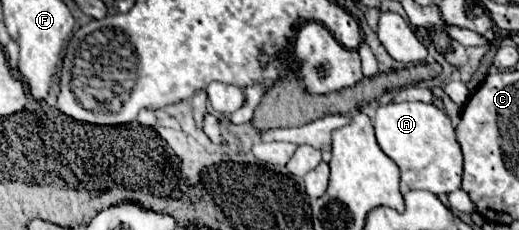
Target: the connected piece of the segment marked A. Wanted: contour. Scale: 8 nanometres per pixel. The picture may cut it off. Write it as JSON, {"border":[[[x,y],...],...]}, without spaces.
{"border":[[[388,103],[378,107],[374,131],[380,149],[400,167],[400,193],[424,189],[434,195],[446,195],[460,189],[462,151],[454,135],[452,121],[434,103]]]}

